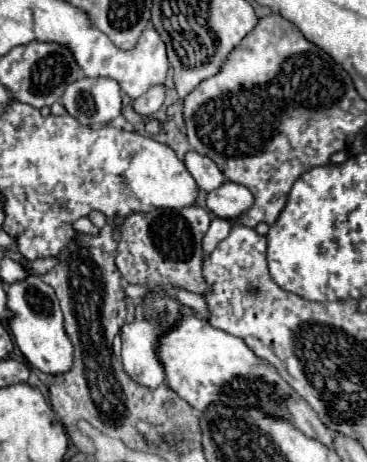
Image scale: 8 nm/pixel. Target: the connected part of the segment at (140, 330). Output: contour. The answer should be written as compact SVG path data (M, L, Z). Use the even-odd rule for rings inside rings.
M165 291L147 293L139 303L135 303L135 319L121 327L121 341L123 341L121 359L123 359L125 371L131 375L133 381L137 381L149 389L155 389L163 383L165 371L163 371L159 351L157 351L159 339L181 321L181 309L183 309L183 305L175 297L167 295Z

